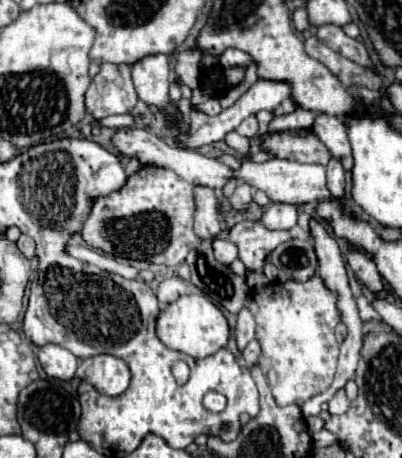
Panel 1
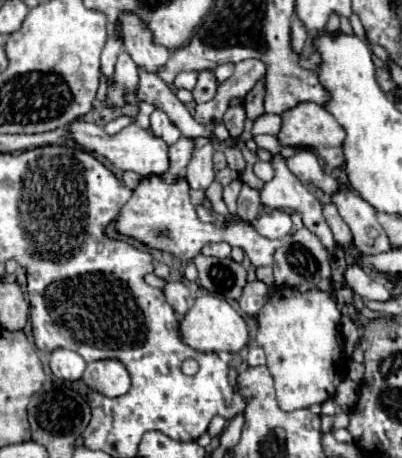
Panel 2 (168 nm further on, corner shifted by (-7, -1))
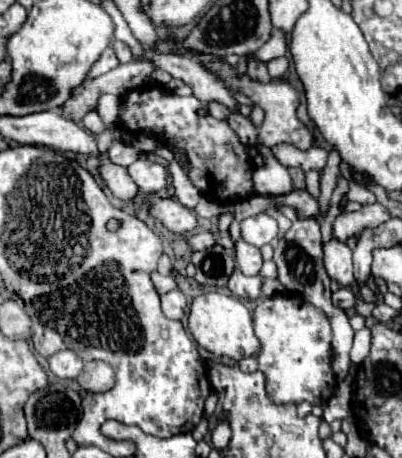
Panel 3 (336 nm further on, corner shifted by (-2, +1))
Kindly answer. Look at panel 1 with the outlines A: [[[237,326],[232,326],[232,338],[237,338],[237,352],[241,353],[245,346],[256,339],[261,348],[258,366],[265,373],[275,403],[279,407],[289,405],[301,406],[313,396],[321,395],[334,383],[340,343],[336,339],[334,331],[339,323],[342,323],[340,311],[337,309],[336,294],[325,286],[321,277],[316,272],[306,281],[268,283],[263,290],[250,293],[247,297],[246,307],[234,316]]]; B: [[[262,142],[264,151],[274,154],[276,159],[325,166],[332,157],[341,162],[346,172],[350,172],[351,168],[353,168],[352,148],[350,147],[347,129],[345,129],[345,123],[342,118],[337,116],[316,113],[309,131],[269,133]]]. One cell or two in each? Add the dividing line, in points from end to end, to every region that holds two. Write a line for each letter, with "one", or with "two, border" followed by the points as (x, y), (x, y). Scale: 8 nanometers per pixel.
A: two, border (246, 307), (252, 314), (255, 323), (255, 338)
B: two, border (308, 132), (313, 134), (332, 156)

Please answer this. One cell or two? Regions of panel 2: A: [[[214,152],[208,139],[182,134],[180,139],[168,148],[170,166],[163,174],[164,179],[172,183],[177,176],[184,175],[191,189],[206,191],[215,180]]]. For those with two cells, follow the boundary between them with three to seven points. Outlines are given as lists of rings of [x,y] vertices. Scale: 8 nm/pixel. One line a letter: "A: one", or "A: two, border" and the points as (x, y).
A: two, border (197, 138), (195, 140), (194, 152), (184, 169), (184, 174)

